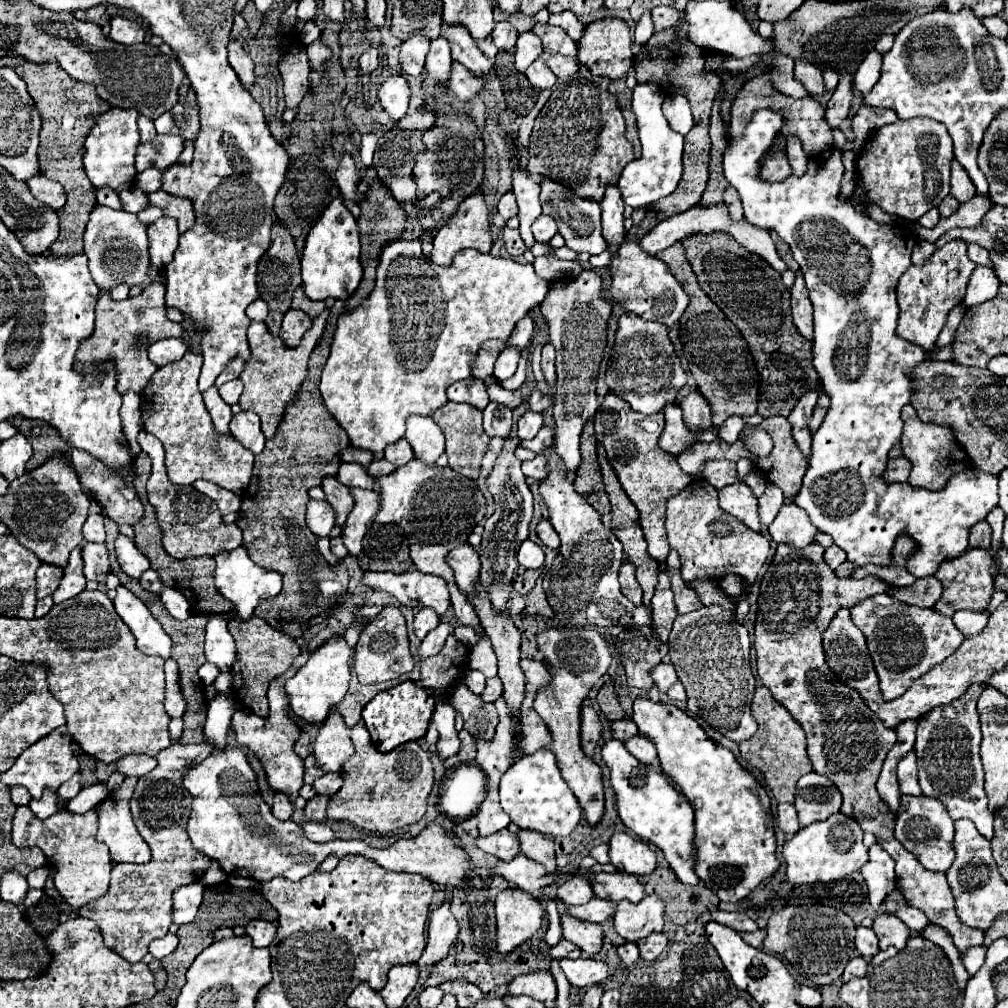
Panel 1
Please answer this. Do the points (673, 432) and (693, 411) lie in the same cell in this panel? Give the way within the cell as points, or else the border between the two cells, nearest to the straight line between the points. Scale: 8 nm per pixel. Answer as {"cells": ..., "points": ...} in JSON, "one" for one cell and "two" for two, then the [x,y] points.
{"cells":"two","points":[[679,405],[683,413],[684,421],[691,428],[707,429]]}

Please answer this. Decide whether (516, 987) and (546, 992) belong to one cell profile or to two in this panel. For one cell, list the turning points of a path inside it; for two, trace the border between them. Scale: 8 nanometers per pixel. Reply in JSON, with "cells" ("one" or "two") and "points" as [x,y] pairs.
{"cells":"one","points":[[528,981]]}

